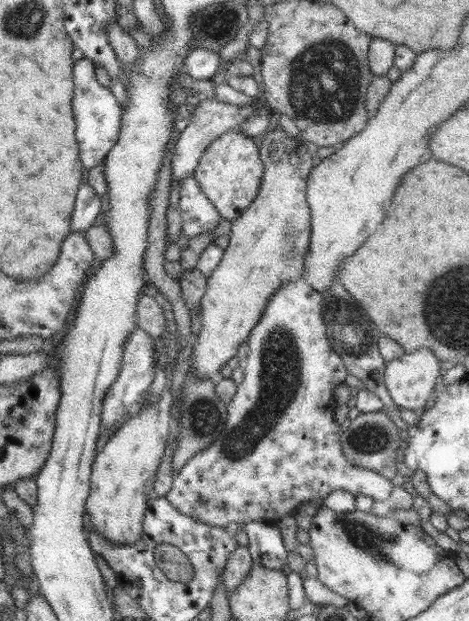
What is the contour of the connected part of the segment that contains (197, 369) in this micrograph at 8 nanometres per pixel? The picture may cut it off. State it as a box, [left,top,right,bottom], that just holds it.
[190,128,314,380]

